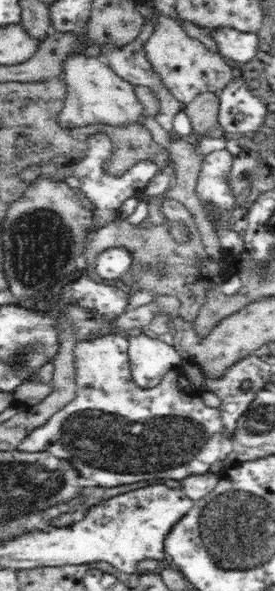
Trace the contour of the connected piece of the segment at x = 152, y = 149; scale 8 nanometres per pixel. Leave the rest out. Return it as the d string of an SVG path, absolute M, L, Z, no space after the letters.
M98 124L96 130L99 132L106 132L110 130L110 137L112 138L109 141L109 149L111 149L111 154L114 154L110 158L109 163L104 162L104 165L107 165L107 169L113 169L115 176L122 176L126 170L130 170L134 164L142 162L142 160L153 160L159 170L164 170L168 166L169 153L164 151L165 148L160 147L153 139L150 131L144 127L142 124L126 124L126 126L104 126L104 124Z

